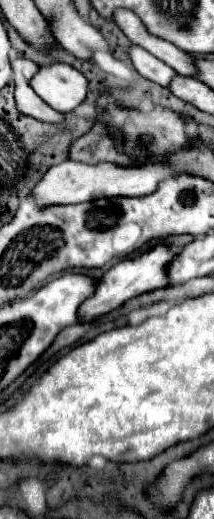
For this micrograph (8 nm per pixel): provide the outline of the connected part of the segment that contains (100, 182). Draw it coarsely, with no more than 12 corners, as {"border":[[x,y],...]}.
{"border":[[169,164],[51,166],[31,188],[37,208],[147,196],[181,176]]}

